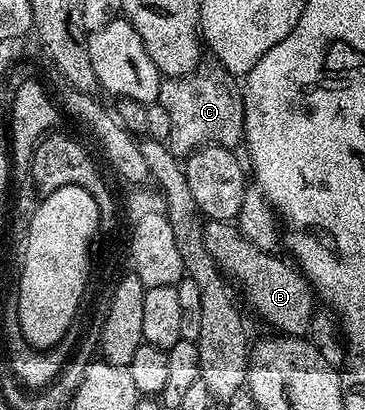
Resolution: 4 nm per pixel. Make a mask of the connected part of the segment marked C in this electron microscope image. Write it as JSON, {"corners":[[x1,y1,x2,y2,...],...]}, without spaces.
{"corners":[[202,64,182,78,165,78,157,102,167,108,167,117,171,119,171,136,168,147,178,156,188,156,201,146,210,144,237,148,242,145,245,137,245,96,238,79,219,64]]}

